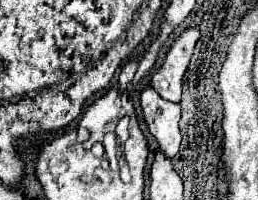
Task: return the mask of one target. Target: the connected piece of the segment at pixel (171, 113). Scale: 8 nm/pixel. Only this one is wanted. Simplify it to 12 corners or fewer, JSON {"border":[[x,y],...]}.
{"border":[[150,86],[140,94],[144,122],[160,150],[180,150],[180,106]]}

